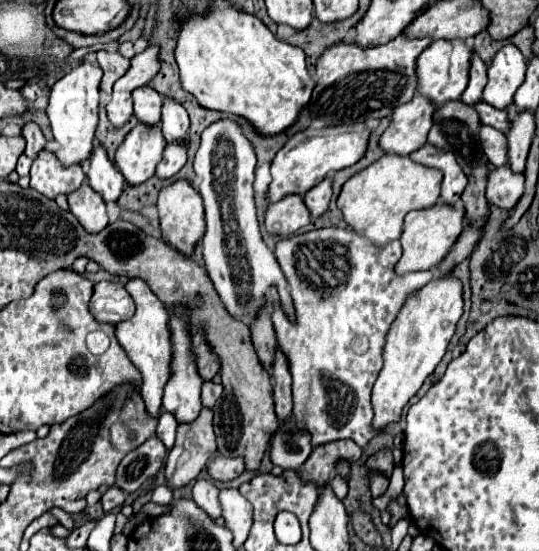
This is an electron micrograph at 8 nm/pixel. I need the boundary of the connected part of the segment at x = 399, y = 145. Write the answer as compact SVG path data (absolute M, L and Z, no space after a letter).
M419 93L405 105L393 111L389 129L383 133L379 145L385 153L409 155L427 143L427 133L433 123L435 105Z

